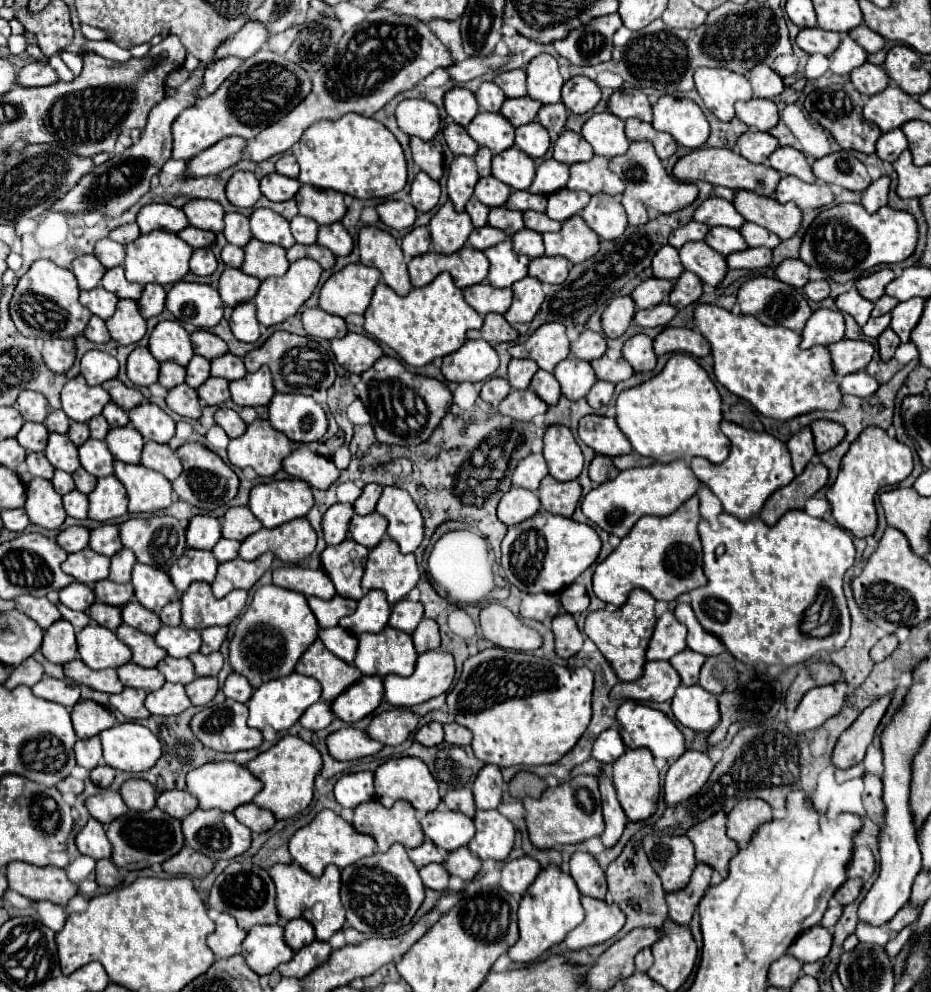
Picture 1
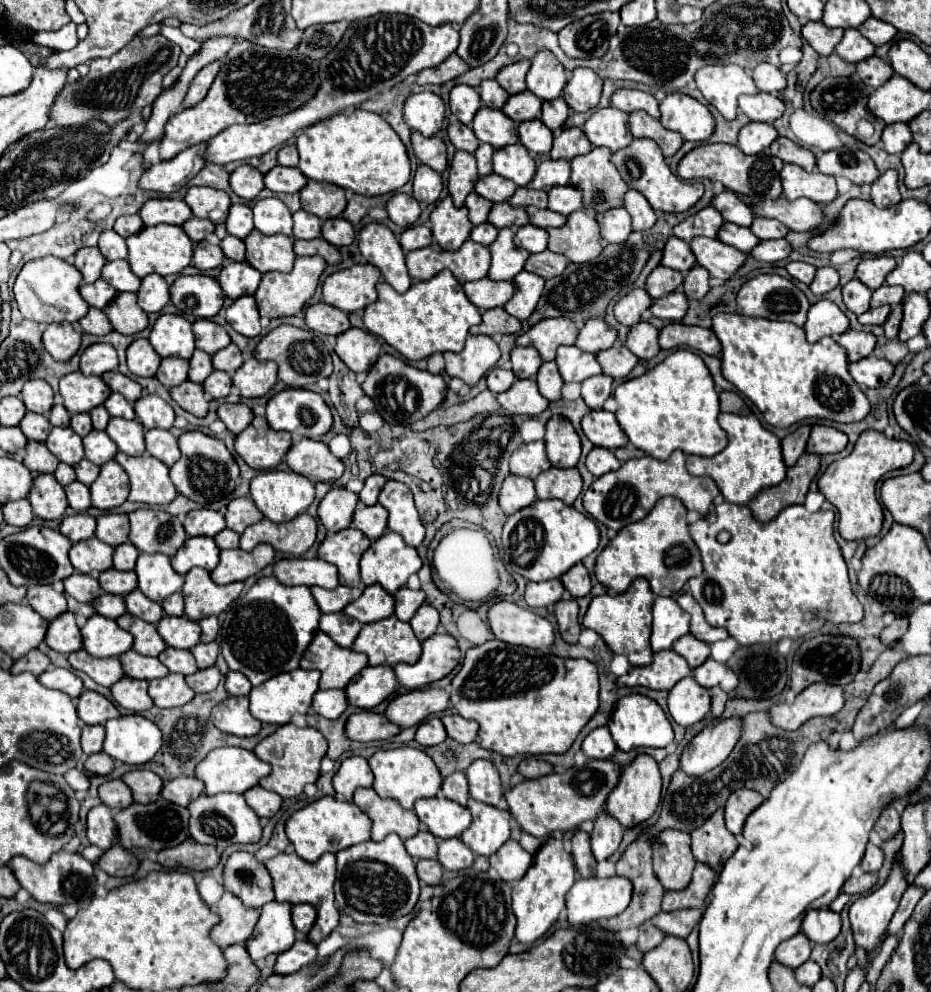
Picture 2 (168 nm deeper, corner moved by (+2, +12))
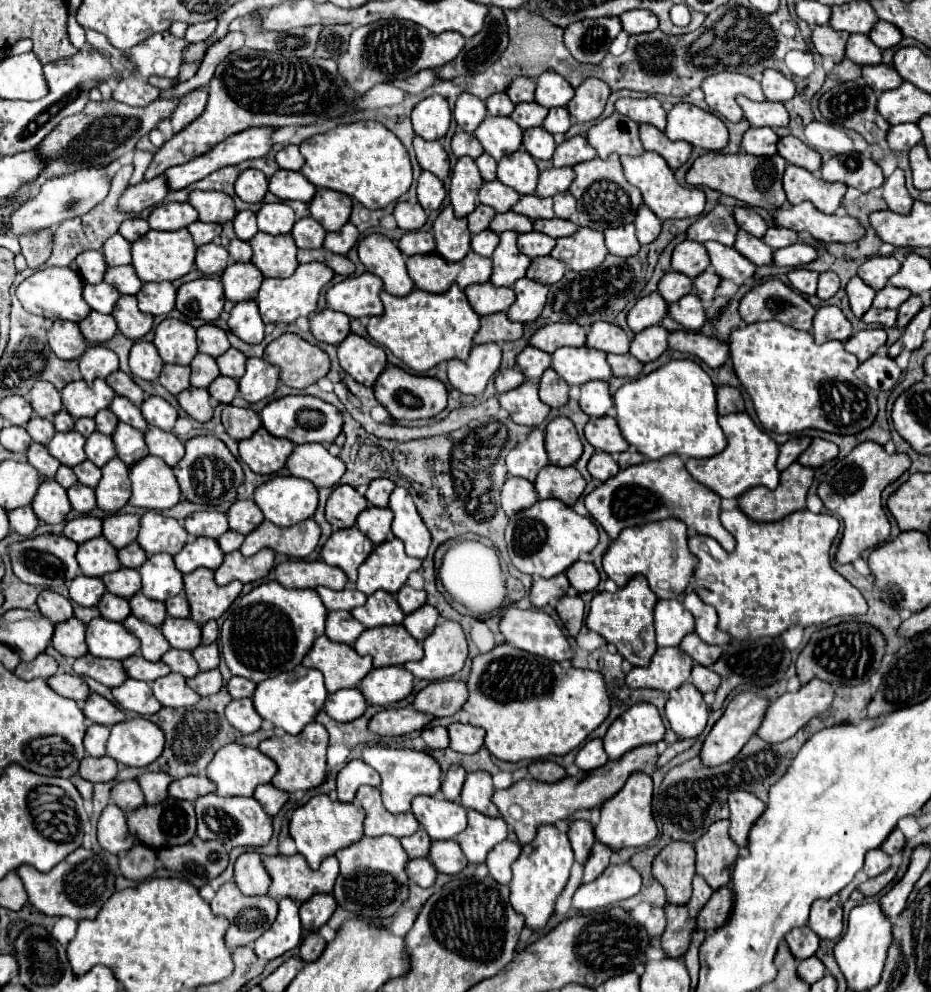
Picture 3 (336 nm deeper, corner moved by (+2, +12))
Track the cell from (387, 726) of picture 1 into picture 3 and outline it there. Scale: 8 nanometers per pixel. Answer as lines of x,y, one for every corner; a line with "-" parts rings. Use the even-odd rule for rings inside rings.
438,680
420,690
414,698
414,708
432,716
454,716
468,700
466,680

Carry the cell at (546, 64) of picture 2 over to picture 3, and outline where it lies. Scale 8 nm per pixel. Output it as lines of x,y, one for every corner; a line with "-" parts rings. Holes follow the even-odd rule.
556,72
542,74
536,84
536,102
548,110
566,106
574,98
574,88

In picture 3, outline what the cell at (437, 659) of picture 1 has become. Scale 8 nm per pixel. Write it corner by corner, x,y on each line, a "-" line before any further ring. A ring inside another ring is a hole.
452,620
440,622
424,640
424,658
404,664
414,678
444,680
462,670
468,658
468,642
462,626

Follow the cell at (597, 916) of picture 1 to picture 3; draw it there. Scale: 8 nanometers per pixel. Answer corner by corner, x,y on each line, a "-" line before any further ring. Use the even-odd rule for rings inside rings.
626,862
626,864
610,864
594,882
582,884
574,898
574,910
594,910
602,908
620,900
626,900
638,894
642,886
640,874

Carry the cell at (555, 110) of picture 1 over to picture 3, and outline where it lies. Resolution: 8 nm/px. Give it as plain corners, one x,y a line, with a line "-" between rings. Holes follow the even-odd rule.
566,108
550,110
548,116
546,116
546,120
544,120
544,128
550,134
566,134
570,126
572,126
572,120
570,120
570,114
568,114

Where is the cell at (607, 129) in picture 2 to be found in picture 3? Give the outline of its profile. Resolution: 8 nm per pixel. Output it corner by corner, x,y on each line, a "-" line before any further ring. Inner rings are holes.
612,114
606,120
600,120
588,130
588,142
596,148
600,158
608,158
612,152
638,156
644,152
642,142
638,138
638,124
628,116

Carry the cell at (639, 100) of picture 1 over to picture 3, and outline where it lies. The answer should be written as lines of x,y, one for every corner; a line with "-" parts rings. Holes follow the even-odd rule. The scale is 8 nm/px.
648,96
648,98
620,98
616,102
616,112
632,118
636,124
652,124
658,130
666,128
666,112
664,112
662,104
652,96

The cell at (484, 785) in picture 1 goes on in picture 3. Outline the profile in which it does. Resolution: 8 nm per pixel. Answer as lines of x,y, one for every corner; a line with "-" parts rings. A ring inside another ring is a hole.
472,772
466,776
460,800
466,808
478,810
490,818
498,818
498,808
492,804
492,776
488,772

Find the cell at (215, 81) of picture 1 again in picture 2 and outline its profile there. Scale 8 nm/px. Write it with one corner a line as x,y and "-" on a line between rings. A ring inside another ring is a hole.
216,60
216,62
212,62
212,64
204,66
204,70
200,70
200,74
196,74
196,78
192,80
192,86
190,86
190,90
188,90
188,98
184,100
184,108
194,106
196,102
200,102
200,100
206,96
206,92
208,92
208,88
212,86
212,82
214,82
220,66
222,66
222,62

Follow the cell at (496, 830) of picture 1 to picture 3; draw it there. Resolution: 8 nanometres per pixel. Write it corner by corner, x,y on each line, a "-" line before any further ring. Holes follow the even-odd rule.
468,810
468,828
456,842
470,864
480,864
496,844
506,840
506,834
508,826
502,818
488,818
476,810

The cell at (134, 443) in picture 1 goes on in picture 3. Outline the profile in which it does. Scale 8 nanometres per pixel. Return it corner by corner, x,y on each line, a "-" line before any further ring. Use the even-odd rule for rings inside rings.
124,422
118,424
116,434
112,436
114,444
116,444
116,452
118,458
126,464
132,466
138,460
142,460
144,456
148,456
148,448
144,442
144,434
140,430
136,430
134,426
128,426

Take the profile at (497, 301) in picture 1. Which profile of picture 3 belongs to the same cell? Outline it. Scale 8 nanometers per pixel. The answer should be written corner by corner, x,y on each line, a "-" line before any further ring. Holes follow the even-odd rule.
490,282
468,286
464,292
466,292
468,302
472,304
472,308
478,316
506,312
514,302
512,288
496,288

